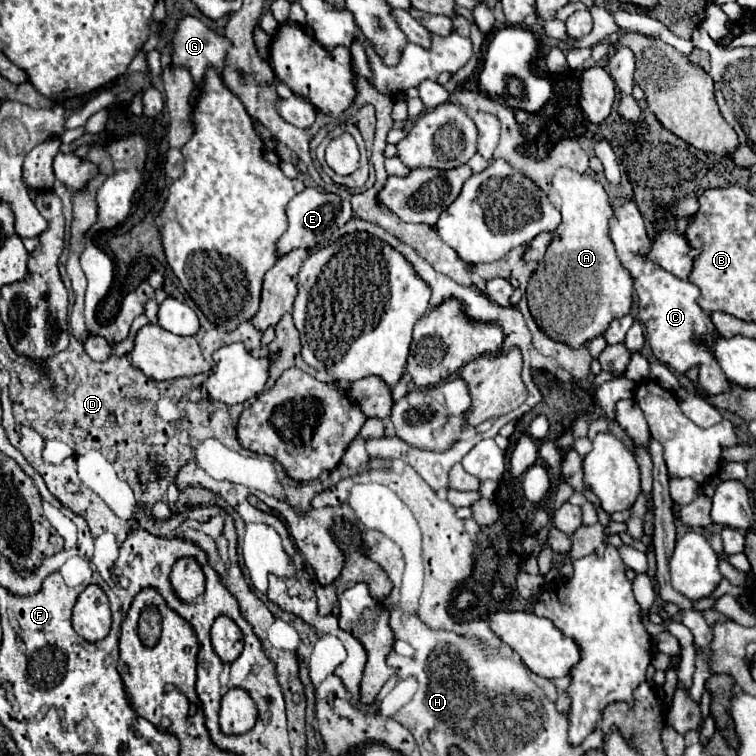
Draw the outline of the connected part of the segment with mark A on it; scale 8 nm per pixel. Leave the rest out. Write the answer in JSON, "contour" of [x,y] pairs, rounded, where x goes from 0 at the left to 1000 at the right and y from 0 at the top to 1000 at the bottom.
{"contour":[[[741,222],[733,230],[733,251],[743,265],[743,296],[733,304],[733,317],[722,331],[720,347],[709,354],[698,373],[696,397],[712,431],[738,452],[751,452],[751,458],[772,458],[783,447],[799,442],[810,423],[823,421],[836,407],[839,368],[820,349],[812,320],[807,315],[807,288],[812,288],[812,275],[799,246],[778,230],[765,230],[751,222]]]}

